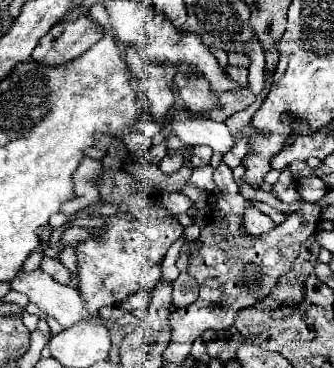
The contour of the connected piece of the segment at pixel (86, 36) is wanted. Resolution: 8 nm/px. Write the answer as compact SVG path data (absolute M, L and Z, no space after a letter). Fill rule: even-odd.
M80 17L72 23L54 25L40 39L32 59L42 61L46 65L62 65L66 61L72 61L74 57L80 57L86 49L98 43L102 35L102 27L90 17Z

